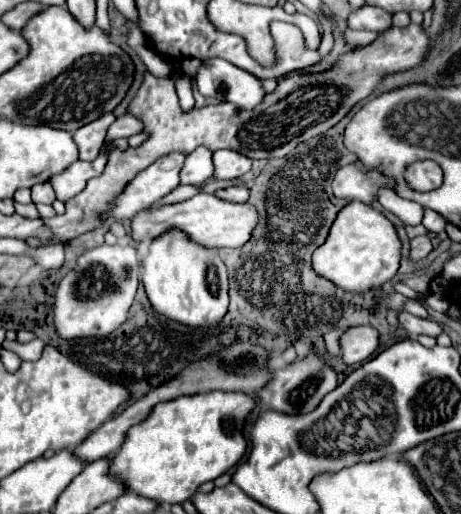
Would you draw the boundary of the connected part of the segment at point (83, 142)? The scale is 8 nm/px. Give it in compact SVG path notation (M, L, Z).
M104 114L98 120L82 126L72 134L76 146L78 146L78 160L94 160L106 140L106 130L114 122L114 114Z

